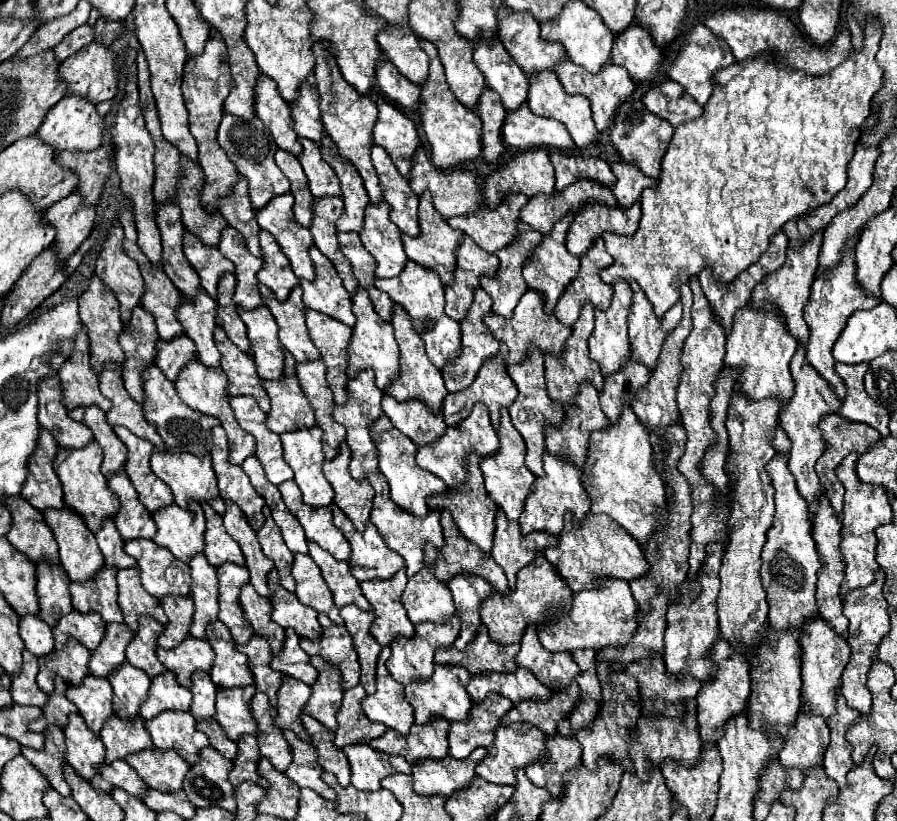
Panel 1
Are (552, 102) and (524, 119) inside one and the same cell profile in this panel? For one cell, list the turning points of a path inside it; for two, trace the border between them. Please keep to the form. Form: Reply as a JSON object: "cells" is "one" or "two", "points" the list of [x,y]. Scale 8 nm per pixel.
{"cells":"two","points":[[527,101],[530,110],[536,116],[560,121],[572,137],[576,148]]}

